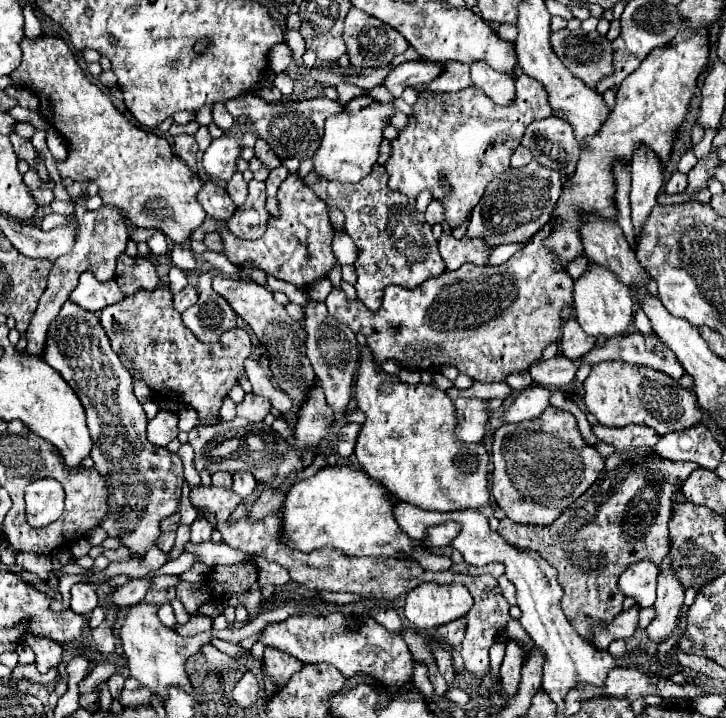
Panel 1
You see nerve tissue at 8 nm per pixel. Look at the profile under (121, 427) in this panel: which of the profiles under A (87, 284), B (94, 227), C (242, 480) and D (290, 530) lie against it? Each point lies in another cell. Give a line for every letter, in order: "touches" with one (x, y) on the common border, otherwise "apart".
A: touches (82, 307)
B: touches (49, 327)
C: apart
D: apart

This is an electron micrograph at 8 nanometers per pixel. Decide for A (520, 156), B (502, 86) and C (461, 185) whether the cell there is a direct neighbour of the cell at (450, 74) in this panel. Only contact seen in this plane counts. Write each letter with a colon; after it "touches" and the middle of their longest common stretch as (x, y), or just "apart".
A: apart
B: touches (469, 76)
C: touches (447, 92)

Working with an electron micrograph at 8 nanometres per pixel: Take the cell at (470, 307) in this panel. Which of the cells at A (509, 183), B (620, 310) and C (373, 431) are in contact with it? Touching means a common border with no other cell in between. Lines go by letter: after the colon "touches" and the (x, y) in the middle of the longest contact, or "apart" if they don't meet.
A: touches (535, 234)
B: touches (572, 293)
C: touches (372, 356)

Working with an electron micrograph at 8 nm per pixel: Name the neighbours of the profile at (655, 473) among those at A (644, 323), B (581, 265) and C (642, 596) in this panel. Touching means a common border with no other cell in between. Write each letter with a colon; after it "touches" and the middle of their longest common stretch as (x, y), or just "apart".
A: apart
B: apart
C: touches (628, 567)

